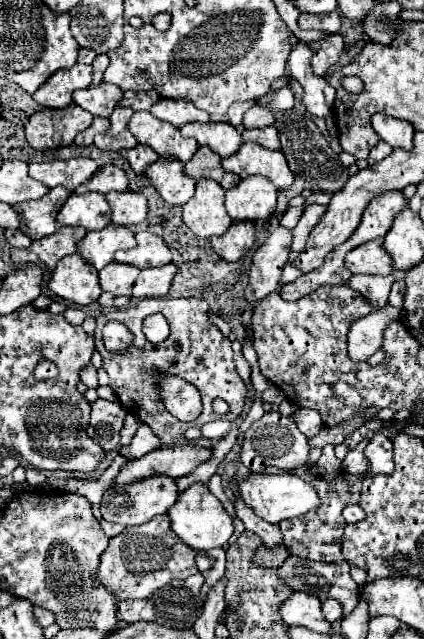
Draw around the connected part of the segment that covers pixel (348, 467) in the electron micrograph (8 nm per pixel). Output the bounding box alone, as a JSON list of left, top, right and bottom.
[342,431,374,474]

